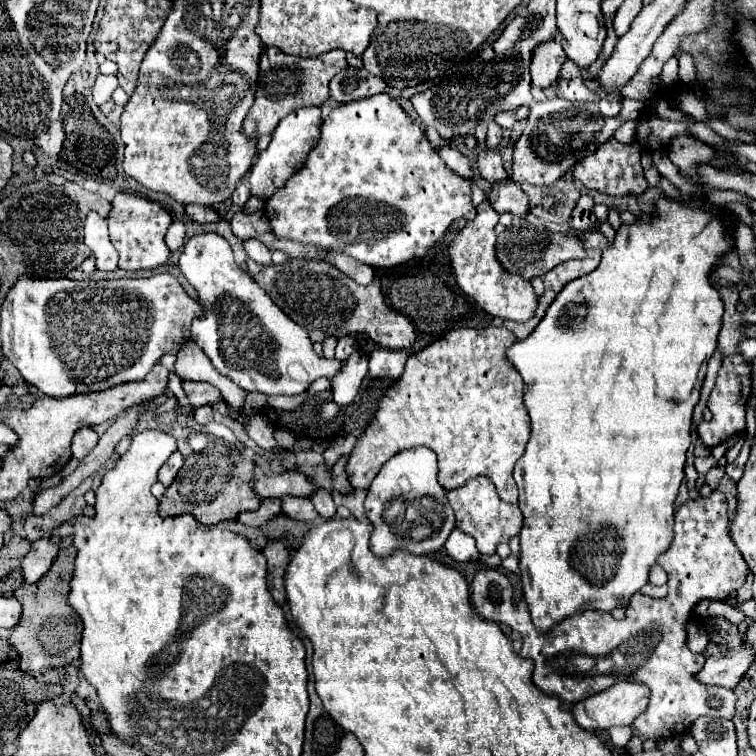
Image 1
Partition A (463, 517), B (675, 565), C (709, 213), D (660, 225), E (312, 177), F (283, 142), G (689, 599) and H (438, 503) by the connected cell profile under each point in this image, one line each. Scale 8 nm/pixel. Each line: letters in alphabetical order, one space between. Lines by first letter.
A
B G
C D
E
F
H

